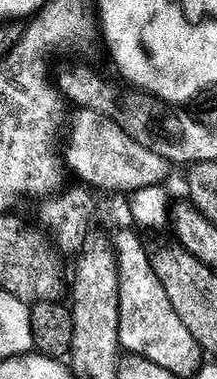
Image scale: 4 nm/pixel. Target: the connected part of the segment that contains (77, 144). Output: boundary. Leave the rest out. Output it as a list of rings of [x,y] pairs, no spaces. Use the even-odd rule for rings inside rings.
[[[77,110],[70,123],[70,135],[66,145],[64,161],[76,173],[77,177],[89,188],[96,188],[108,193],[127,193],[132,195],[142,189],[161,186],[170,170],[170,164],[158,158],[154,153],[146,153],[146,161],[140,161],[140,149],[124,149],[118,151],[120,159],[112,161],[110,157],[110,137],[108,137],[108,123],[98,115],[92,115],[88,110]]]

